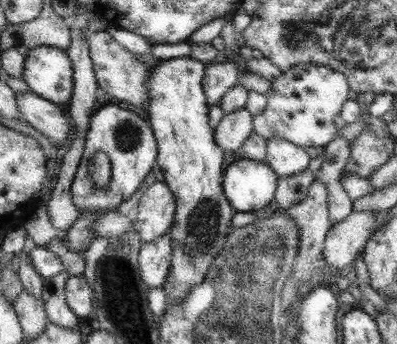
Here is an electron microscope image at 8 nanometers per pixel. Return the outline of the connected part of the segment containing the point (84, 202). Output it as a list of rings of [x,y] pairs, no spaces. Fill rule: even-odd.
[[[106,104],[96,111],[91,118],[87,147],[71,190],[74,204],[82,214],[98,210],[106,213],[117,211],[120,204],[124,204],[126,200],[130,200],[138,192],[142,182],[152,172],[154,164],[157,164],[159,157],[157,136],[149,123],[142,116],[138,116],[130,110],[124,110],[118,105]],[[98,152],[108,154],[113,164],[112,183],[108,189],[98,186],[90,174],[90,159]]]

